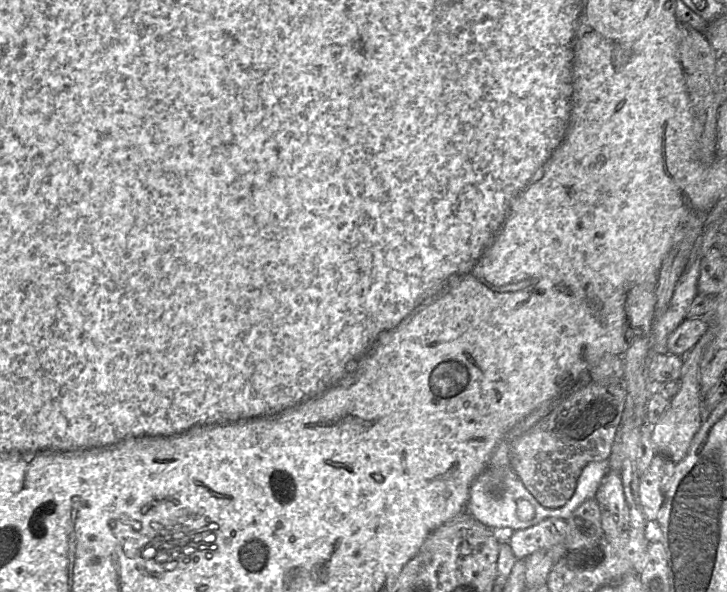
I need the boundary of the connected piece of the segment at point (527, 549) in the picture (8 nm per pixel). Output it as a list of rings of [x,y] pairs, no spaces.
[[[546,518],[532,527],[515,530],[508,541],[515,557],[525,560],[540,549],[564,545],[567,529],[566,520]]]

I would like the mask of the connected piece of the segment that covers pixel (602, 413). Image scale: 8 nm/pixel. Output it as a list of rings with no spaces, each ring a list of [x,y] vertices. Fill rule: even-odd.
[[[623,380],[608,385],[591,381],[566,395],[549,414],[513,442],[511,467],[542,506],[564,506],[572,498],[587,464],[609,459],[621,422],[625,396]]]

